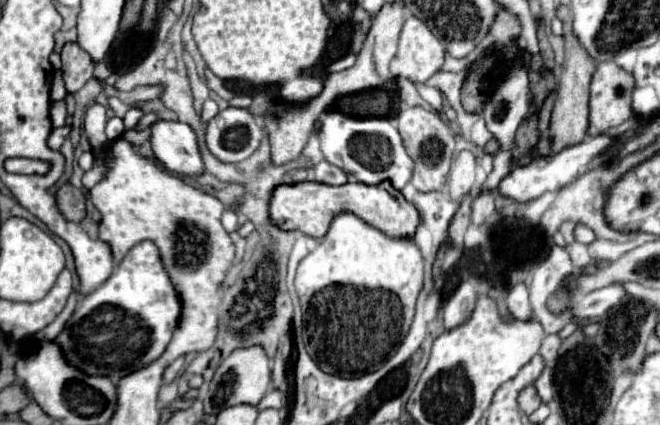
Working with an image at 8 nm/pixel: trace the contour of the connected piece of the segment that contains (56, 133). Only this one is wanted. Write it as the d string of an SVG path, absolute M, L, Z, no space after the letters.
M61 127L61 129L53 129L51 137L49 137L49 147L51 149L59 149L63 139L69 135L69 127Z

